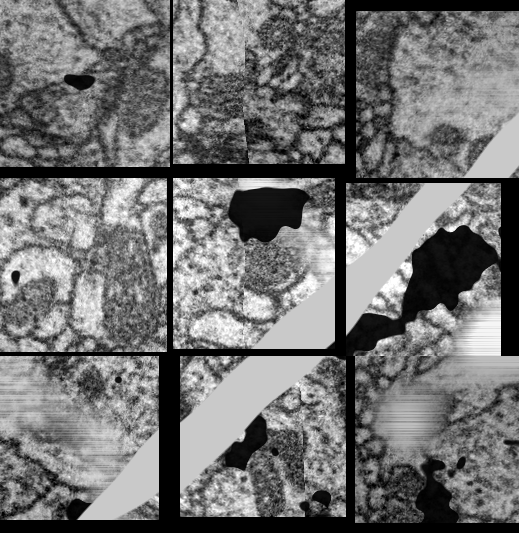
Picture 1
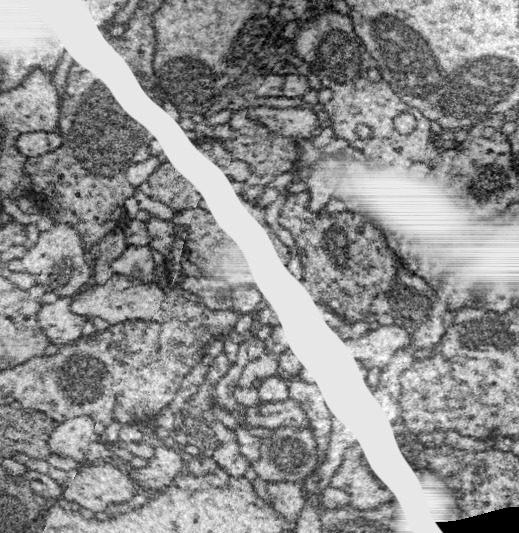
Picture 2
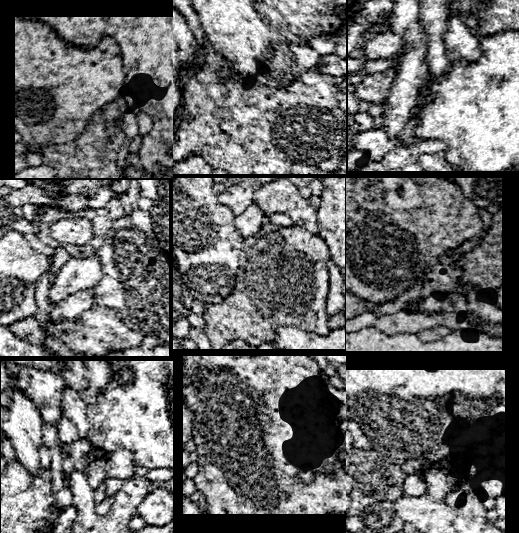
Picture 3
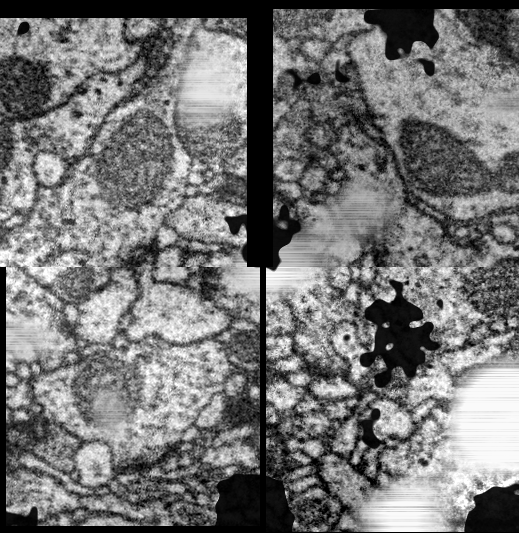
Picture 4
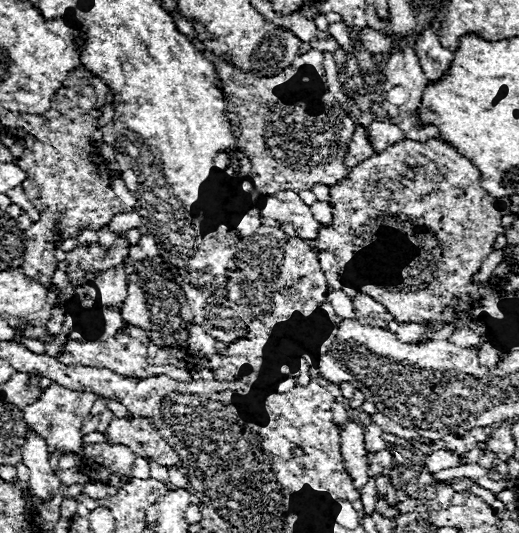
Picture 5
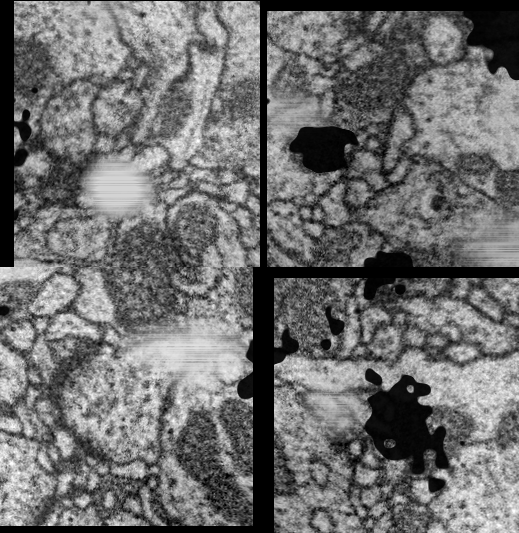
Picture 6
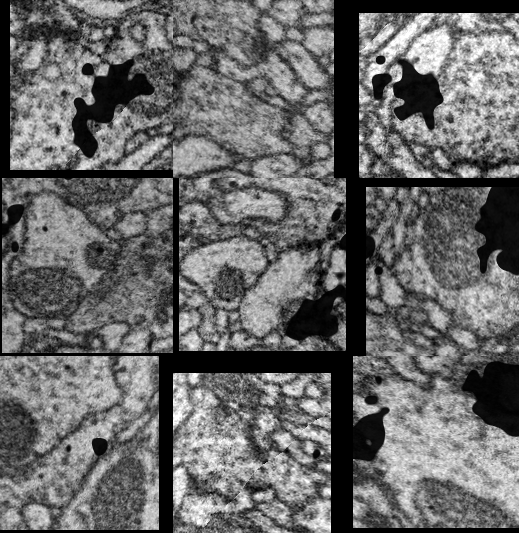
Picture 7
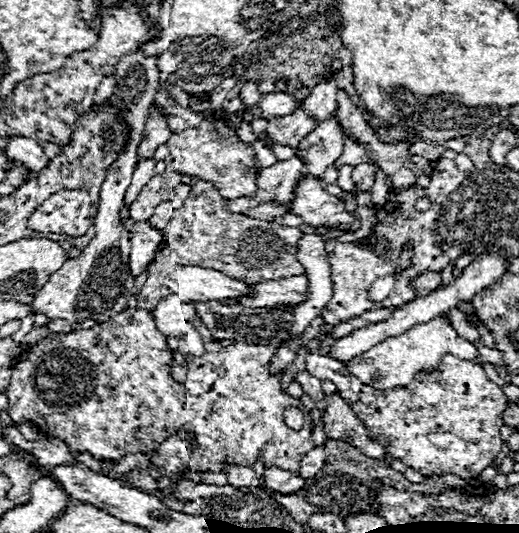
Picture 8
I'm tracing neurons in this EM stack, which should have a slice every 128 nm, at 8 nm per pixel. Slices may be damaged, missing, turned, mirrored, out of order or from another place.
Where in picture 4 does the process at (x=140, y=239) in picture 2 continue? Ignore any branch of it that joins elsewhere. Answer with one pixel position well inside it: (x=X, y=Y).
(x=169, y=261)

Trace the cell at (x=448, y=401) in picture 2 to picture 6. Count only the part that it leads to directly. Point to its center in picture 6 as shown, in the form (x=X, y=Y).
(x=482, y=500)

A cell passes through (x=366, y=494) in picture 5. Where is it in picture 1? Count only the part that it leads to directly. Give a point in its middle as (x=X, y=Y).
(x=360, y=434)

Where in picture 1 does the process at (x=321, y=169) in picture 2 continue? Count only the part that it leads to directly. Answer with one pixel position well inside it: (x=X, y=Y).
(x=372, y=153)

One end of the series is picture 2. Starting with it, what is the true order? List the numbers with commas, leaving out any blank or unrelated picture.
2, 4, 7, 8, 1, 6, 3, 5

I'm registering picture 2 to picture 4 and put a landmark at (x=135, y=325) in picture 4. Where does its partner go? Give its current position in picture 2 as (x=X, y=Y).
(x=106, y=314)

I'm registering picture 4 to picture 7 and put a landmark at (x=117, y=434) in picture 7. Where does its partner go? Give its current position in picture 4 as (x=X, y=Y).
(x=129, y=100)

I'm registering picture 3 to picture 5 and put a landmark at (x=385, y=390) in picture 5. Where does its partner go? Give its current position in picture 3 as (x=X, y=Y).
(x=374, y=411)

